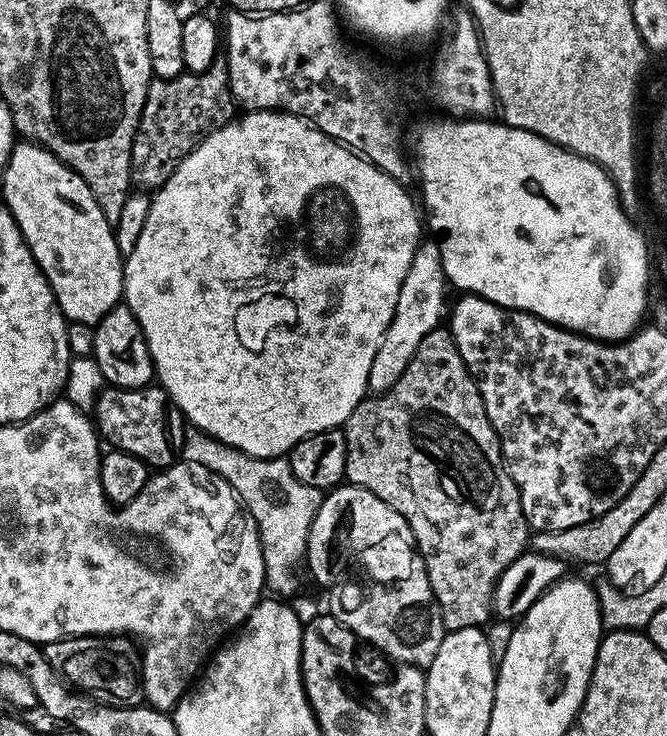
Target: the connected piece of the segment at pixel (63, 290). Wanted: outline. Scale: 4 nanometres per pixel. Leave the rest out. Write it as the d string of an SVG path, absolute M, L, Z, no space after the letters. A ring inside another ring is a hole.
M20 142L13 147L2 183L2 202L10 210L14 222L18 222L28 249L43 270L65 321L93 326L99 324L112 307L121 303L125 257L118 250L113 221L102 214L90 186L86 186L80 175L67 168L57 156L50 154L50 150L31 142Z

